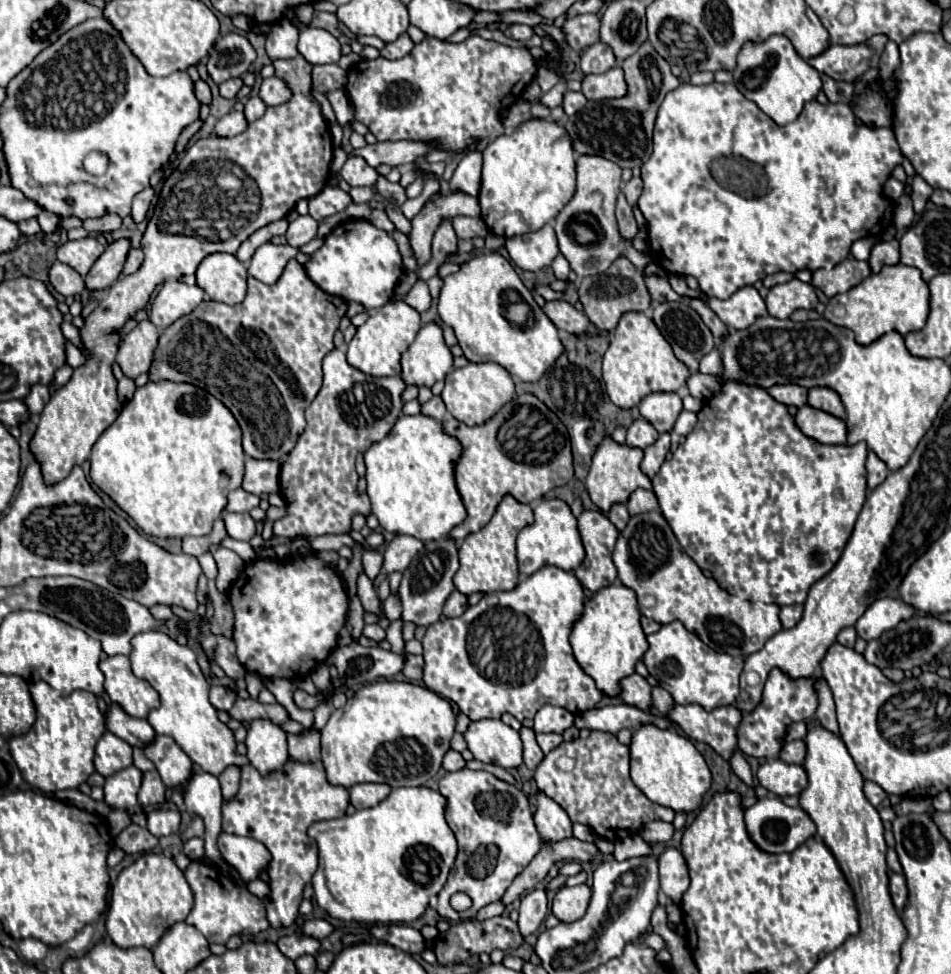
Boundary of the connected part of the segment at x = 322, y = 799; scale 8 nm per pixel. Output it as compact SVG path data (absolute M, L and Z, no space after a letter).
M292 759L276 773L262 777L252 765L242 767L238 795L222 805L222 831L252 837L268 847L272 861L268 867L270 895L264 897L270 927L290 927L298 917L302 887L318 869L318 847L306 835L308 827L322 819L346 815L350 803L346 787L328 783L322 763L294 763Z

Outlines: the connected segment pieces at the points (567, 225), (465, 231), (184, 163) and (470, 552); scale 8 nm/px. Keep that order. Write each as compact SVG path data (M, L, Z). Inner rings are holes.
M578 155L576 157L576 193L570 203L558 213L554 219L554 231L558 235L560 253L568 259L570 269L582 279L588 275L598 275L610 267L610 263L618 257L630 259L630 263L642 271L650 261L640 255L628 239L624 239L618 231L618 223L614 217L616 195L620 191L620 173L622 169L608 159L596 155Z
M458 217L452 219L452 227L458 235L458 239L472 239L472 237L484 237L488 235L488 229L480 217Z
M300 53L292 59L274 59L272 67L276 77L282 79L290 89L292 97L284 105L266 107L266 113L250 123L244 133L222 139L222 137L206 137L196 141L184 153L180 165L172 171L172 175L164 181L160 199L154 207L154 215L148 221L148 229L142 237L142 251L144 263L142 267L126 275L122 281L106 289L106 297L100 299L100 305L86 317L84 327L80 329L82 343L86 347L86 365L74 369L74 375L68 385L60 387L50 403L44 407L40 415L40 423L36 433L30 439L30 453L40 465L42 477L46 485L60 483L72 471L72 467L82 465L96 439L102 435L106 427L114 423L120 413L120 405L116 399L116 379L112 375L112 363L118 351L120 335L114 335L138 309L144 309L156 285L164 283L166 279L178 279L182 275L194 275L200 261L210 253L236 253L242 241L246 241L256 229L274 223L288 215L288 211L296 205L298 199L314 197L318 191L324 189L330 163L332 163L332 137L326 119L322 117L318 101L312 97L312 63L308 63Z
M506 495L492 519L478 531L464 539L458 549L460 569L454 575L454 585L460 593L472 595L476 591L494 593L494 591L510 591L518 583L518 563L516 563L516 535L522 527L534 523L534 515L530 505L516 501L512 495Z

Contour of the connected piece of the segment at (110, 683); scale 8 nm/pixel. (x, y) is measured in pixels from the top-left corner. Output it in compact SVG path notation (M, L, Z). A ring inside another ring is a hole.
M126 655L106 657L100 661L100 671L104 673L104 689L110 701L118 703L128 715L146 717L152 709L160 707L156 689L132 673L130 659Z

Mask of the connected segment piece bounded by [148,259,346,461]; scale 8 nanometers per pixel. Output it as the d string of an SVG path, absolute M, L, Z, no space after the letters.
M290 259L282 277L274 283L274 285L266 285L254 277L248 277L248 293L246 293L246 299L238 305L224 305L224 303L216 303L216 301L210 301L210 299L204 299L198 309L194 309L190 315L178 319L176 323L172 323L170 327L166 327L160 335L160 341L158 341L158 347L154 351L154 361L152 361L152 367L150 367L150 381L174 381L174 383L190 383L190 385L196 385L204 391L208 391L210 395L214 395L220 403L224 403L230 413L234 415L234 419L238 421L238 425L242 427L242 433L244 433L244 453L254 457L254 459L282 459L284 455L290 453L290 449L296 445L300 433L304 431L306 427L306 421L304 421L304 409L314 401L316 393L320 391L322 387L322 359L326 353L330 353L334 349L334 343L332 343L332 337L334 337L334 331L338 329L338 323L340 323L340 309L346 309L346 303L342 299L336 299L328 293L324 293L304 271L304 267L296 261L296 259Z

